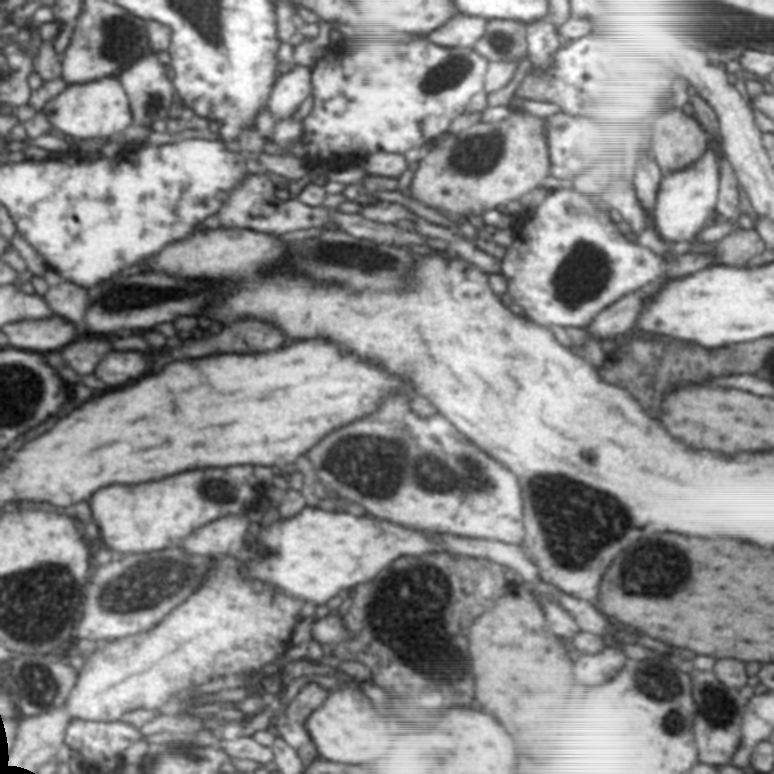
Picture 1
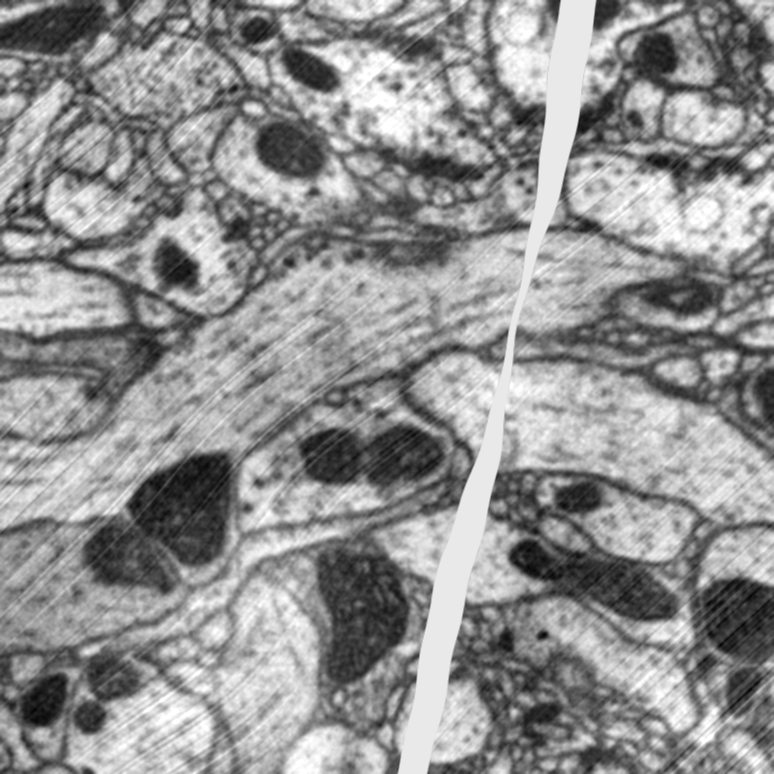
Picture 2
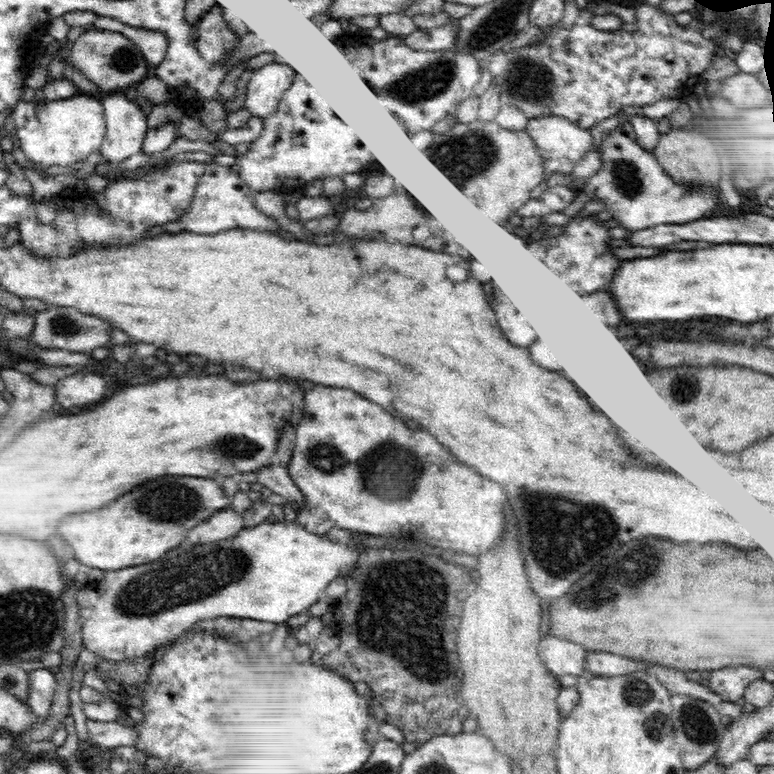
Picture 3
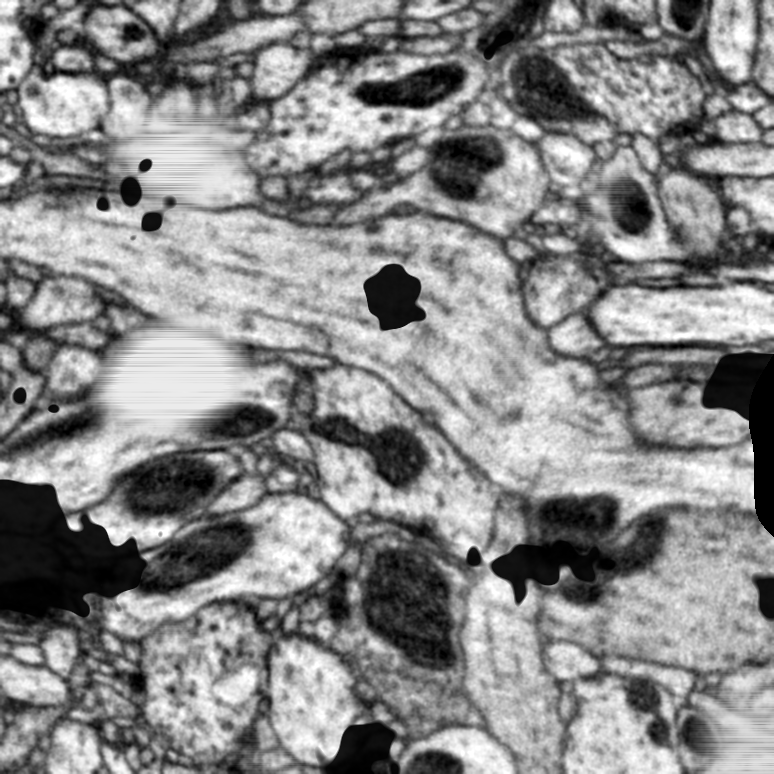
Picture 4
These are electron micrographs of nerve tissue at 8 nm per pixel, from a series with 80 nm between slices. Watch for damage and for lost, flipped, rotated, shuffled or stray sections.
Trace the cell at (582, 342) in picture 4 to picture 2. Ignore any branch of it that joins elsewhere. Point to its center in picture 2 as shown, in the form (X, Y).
(154, 314)

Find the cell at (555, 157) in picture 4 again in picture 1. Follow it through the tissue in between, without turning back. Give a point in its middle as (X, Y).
(574, 142)

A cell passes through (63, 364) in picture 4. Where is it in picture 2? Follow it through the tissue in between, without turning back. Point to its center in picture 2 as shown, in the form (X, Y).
(681, 372)

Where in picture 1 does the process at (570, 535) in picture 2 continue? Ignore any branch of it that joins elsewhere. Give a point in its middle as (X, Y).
(220, 537)

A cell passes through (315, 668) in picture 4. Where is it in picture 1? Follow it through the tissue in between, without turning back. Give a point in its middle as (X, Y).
(345, 730)

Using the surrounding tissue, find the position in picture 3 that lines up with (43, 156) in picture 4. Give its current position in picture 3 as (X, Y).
(37, 190)

